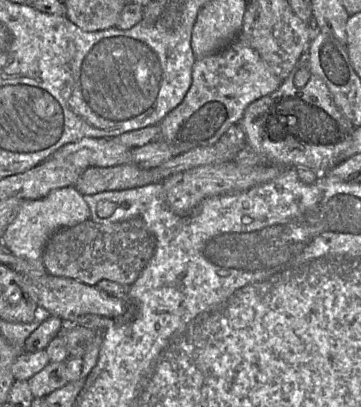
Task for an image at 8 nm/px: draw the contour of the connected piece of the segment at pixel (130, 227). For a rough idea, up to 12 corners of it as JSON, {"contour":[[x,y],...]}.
{"contour":[[140,218],[54,232],[47,272],[128,288],[152,258]]}

